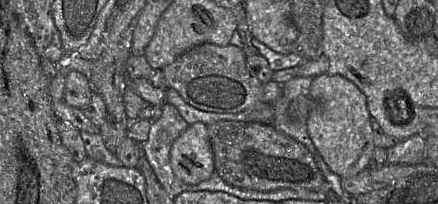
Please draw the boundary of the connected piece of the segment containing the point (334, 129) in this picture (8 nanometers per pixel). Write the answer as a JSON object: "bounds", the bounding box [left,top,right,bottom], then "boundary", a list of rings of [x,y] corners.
{"bounds":[307,73,375,178],"boundary":[[[325,73],[313,78],[309,96],[314,105],[307,120],[307,133],[329,169],[341,178],[366,169],[375,145],[364,94],[343,76]]]}

